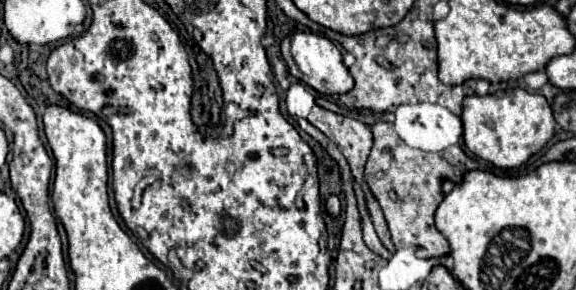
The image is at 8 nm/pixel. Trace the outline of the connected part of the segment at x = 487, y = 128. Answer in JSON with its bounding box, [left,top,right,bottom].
[463,89,555,169]

